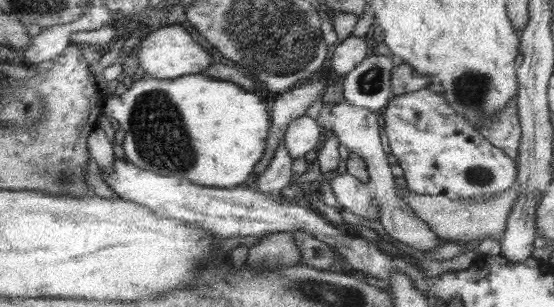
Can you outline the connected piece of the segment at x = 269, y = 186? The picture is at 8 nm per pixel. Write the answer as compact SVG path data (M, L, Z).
M284 138L276 147L274 156L266 170L259 174L256 179L256 190L261 193L280 192L286 188L293 178L294 172L292 171L292 163L294 162L293 156L287 149Z

